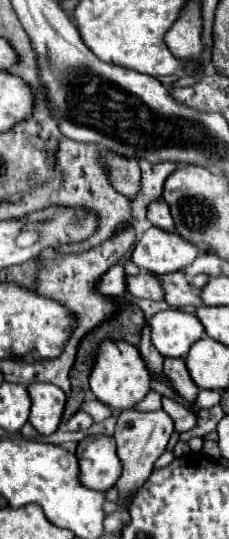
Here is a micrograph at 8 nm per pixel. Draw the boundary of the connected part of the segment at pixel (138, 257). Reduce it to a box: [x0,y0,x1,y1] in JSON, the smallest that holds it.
[133,227,199,273]

